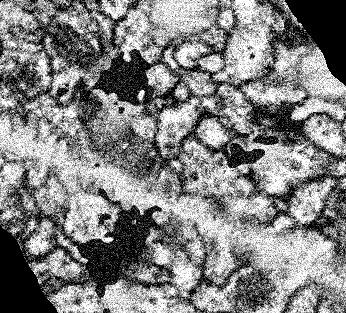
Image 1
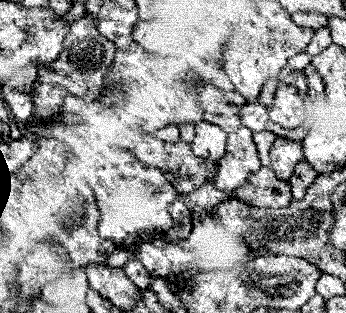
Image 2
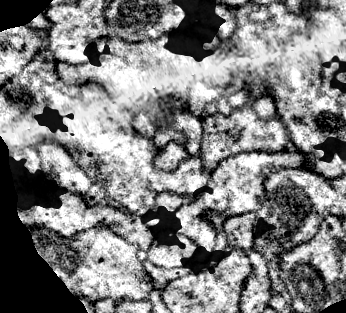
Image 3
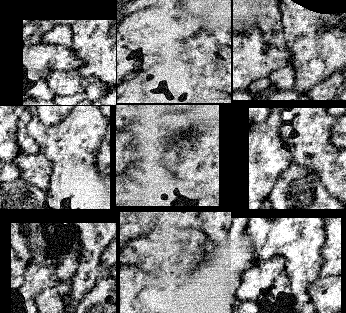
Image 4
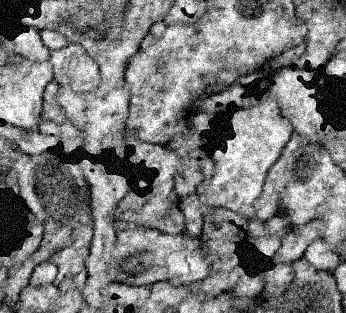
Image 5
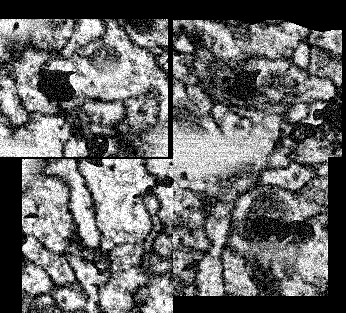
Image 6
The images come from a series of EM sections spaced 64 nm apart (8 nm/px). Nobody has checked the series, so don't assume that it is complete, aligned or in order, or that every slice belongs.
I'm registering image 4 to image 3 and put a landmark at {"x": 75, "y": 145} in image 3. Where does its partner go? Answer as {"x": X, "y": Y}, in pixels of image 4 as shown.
{"x": 194, "y": 49}

